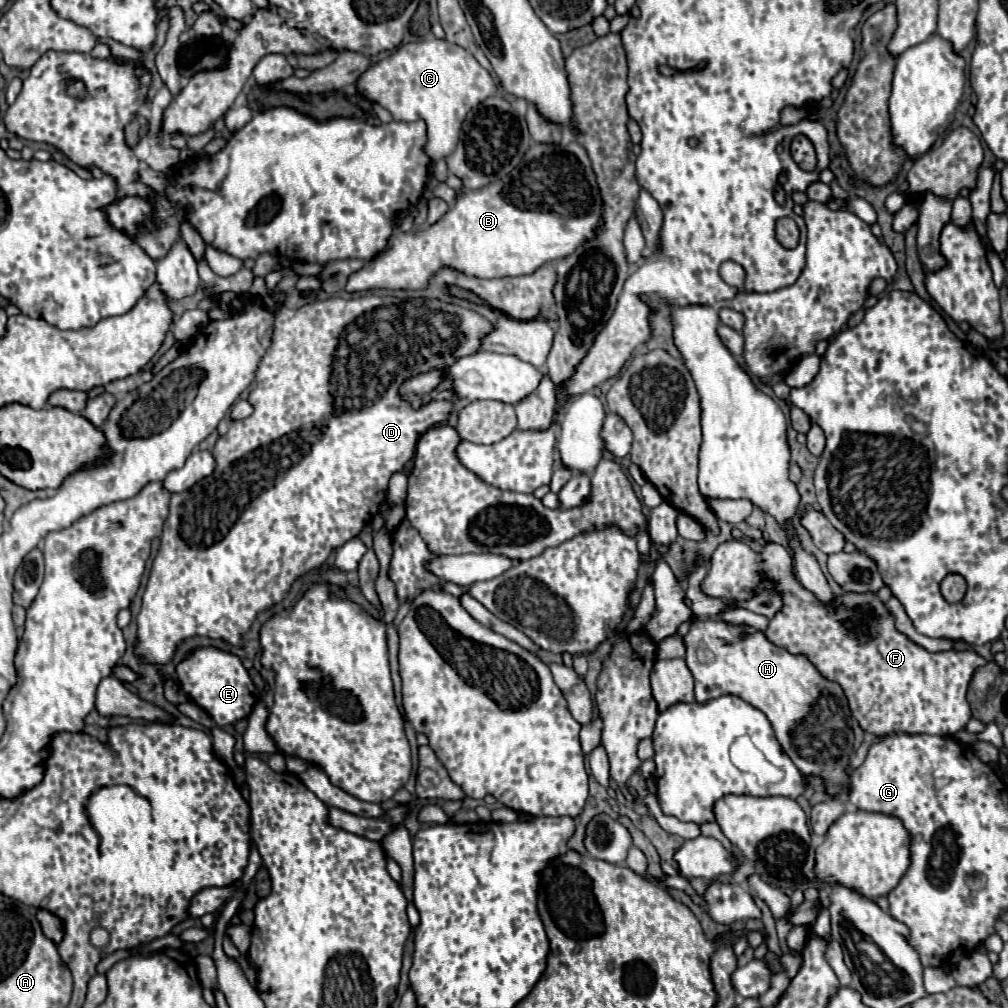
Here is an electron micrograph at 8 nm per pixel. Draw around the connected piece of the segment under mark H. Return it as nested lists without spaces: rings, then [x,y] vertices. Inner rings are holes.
[[[671,569],[653,571],[651,579],[655,585],[655,613],[645,625],[645,631],[659,643],[675,635],[681,623],[691,623],[689,633],[683,635],[683,643],[687,649],[687,667],[695,677],[695,699],[709,701],[729,693],[763,711],[777,741],[799,771],[803,775],[821,775],[831,793],[841,793],[841,781],[847,777],[847,763],[855,741],[851,731],[853,717],[841,687],[827,681],[805,655],[793,655],[773,645],[759,629],[745,623],[727,623],[717,617],[697,617],[685,603],[685,591]]]

